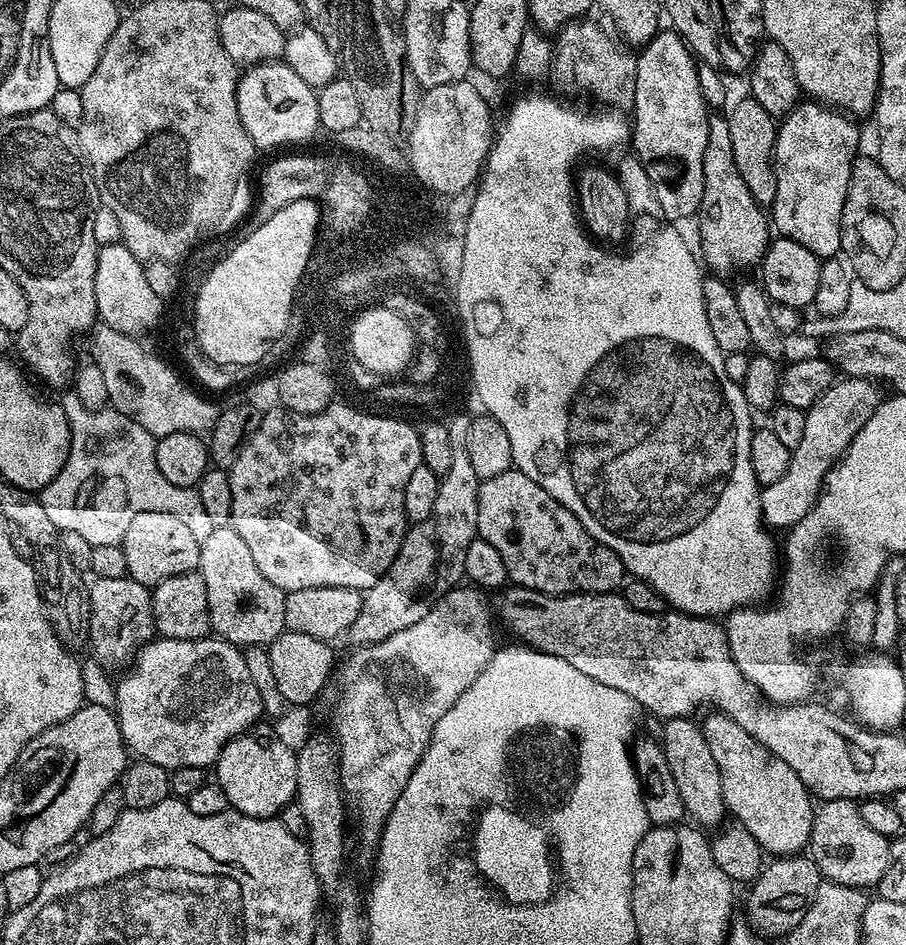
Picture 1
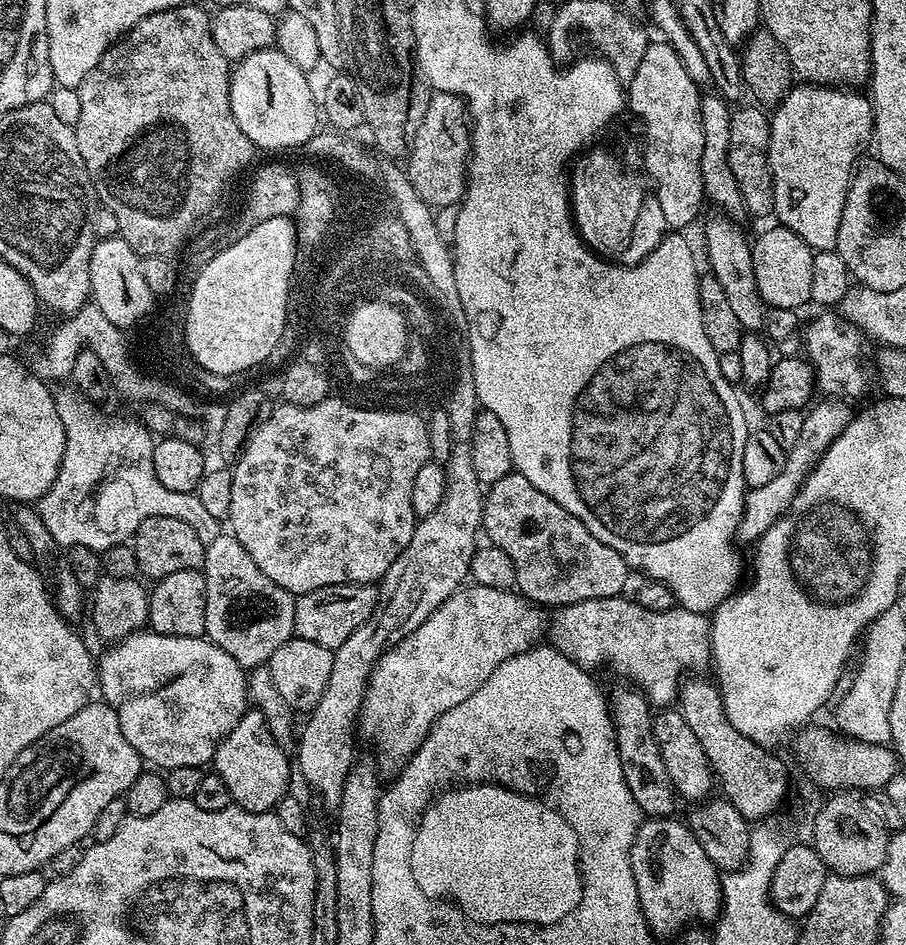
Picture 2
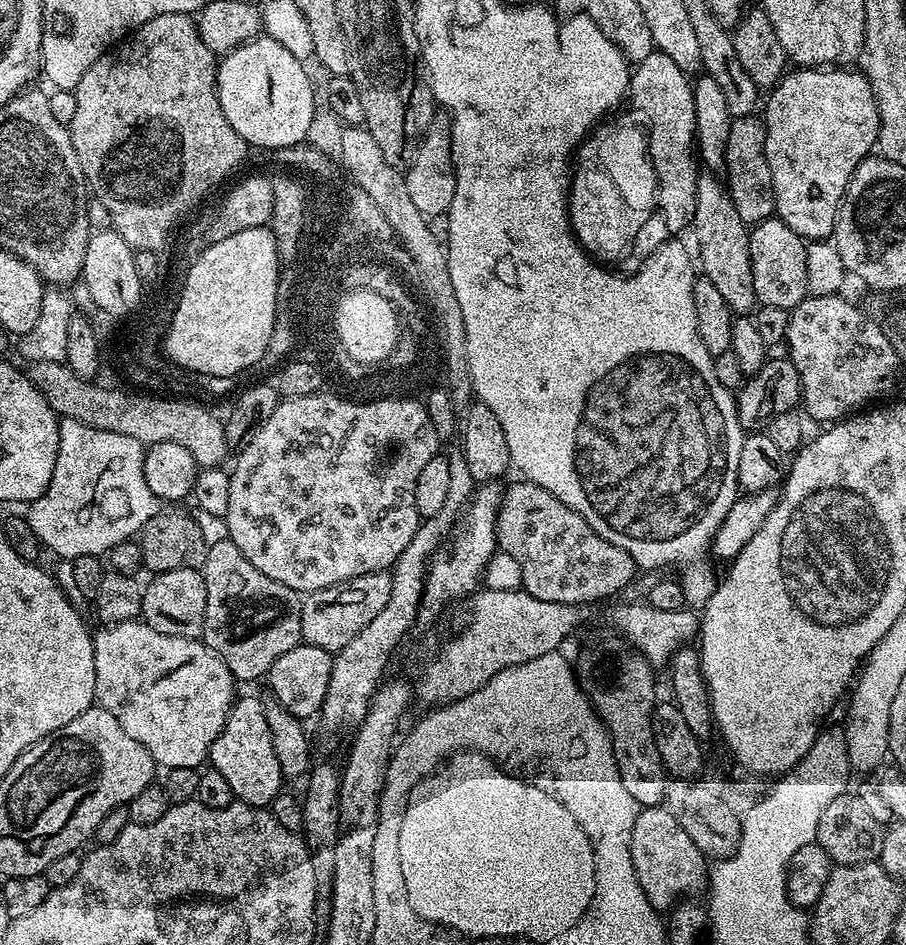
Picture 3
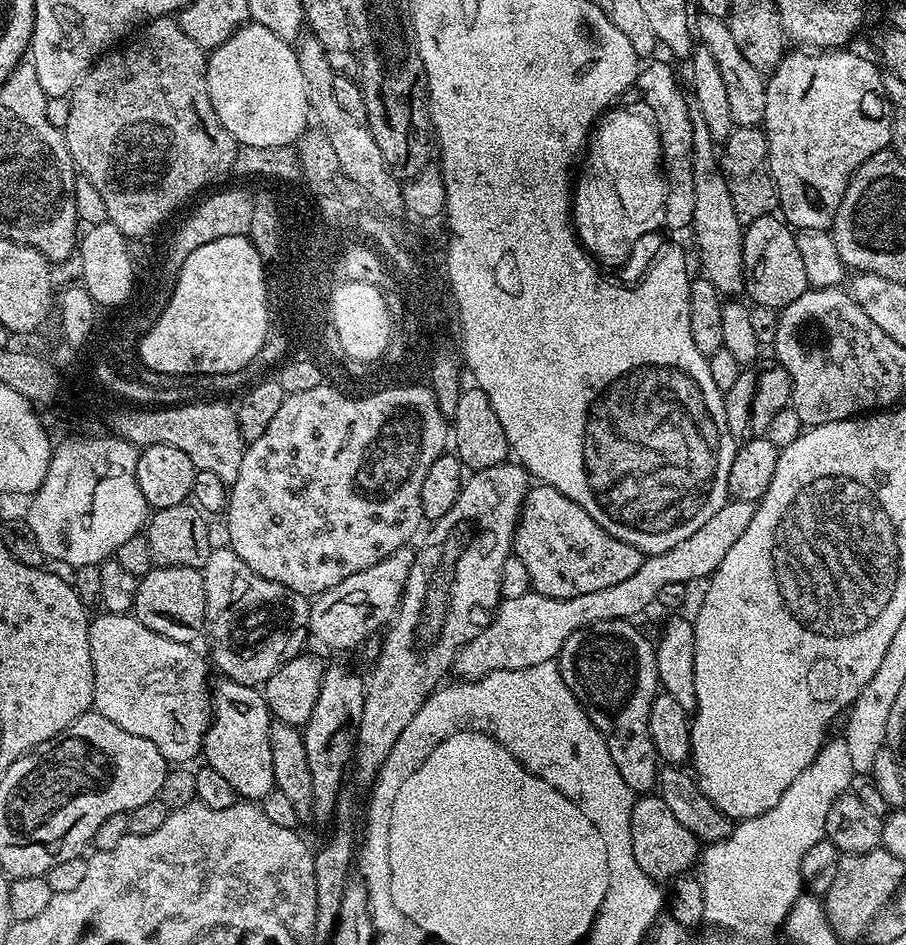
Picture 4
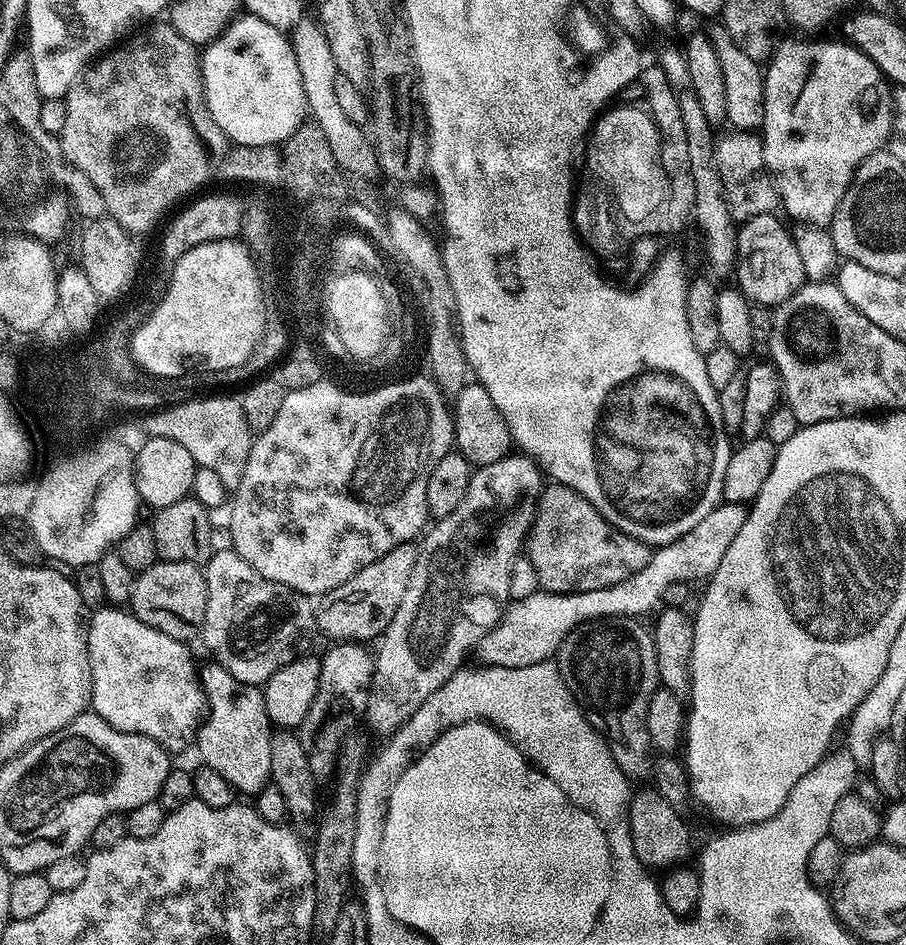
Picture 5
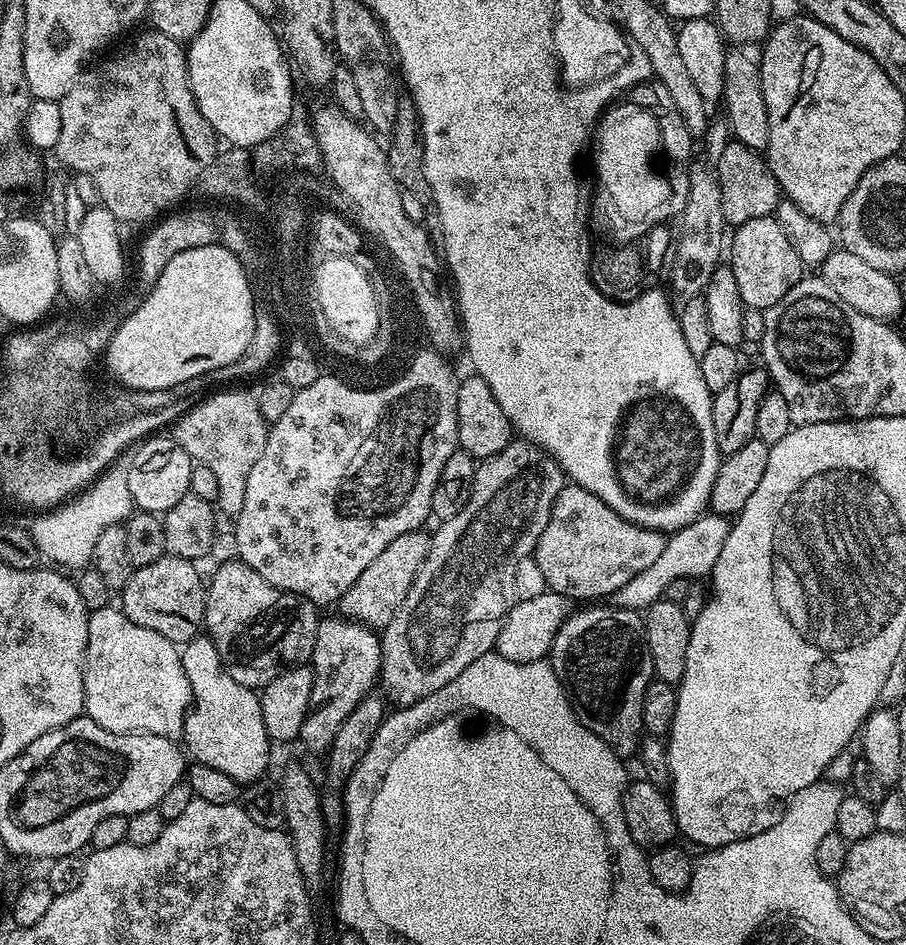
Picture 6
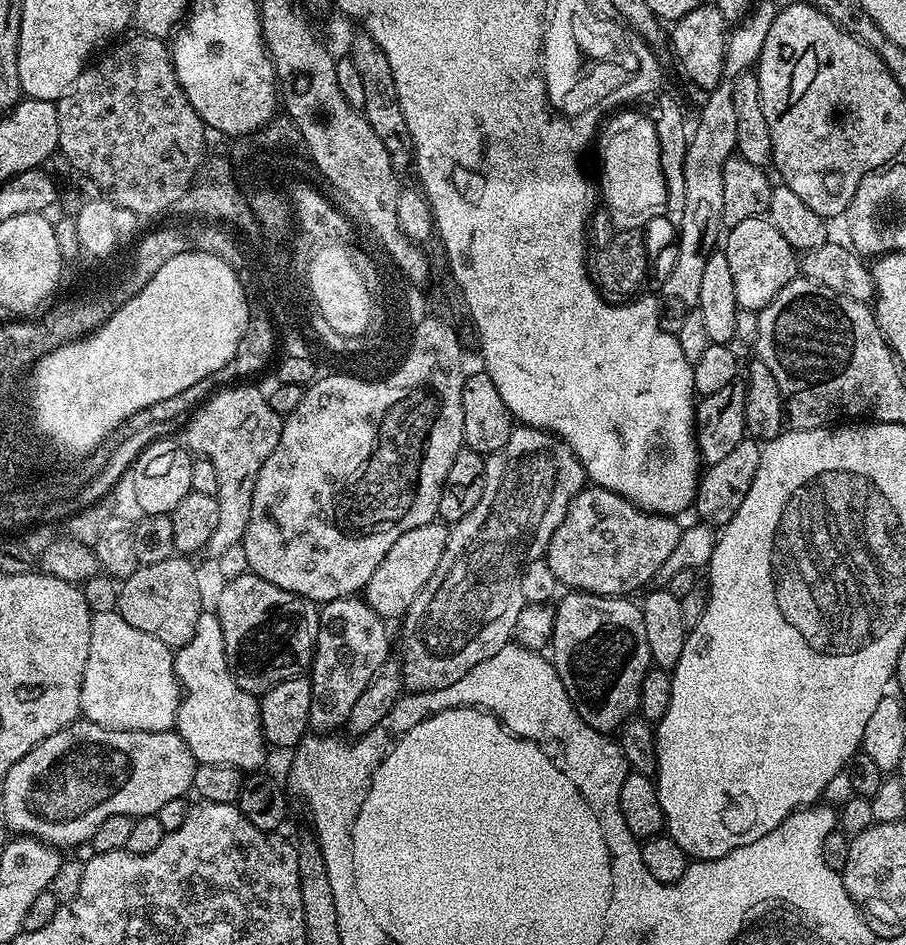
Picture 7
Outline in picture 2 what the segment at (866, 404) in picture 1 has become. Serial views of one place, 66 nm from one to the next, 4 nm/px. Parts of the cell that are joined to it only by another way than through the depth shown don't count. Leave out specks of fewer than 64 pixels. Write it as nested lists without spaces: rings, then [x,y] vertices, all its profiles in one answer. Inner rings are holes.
[[[824,398],[821,401],[821,404],[813,403],[807,409],[802,422],[802,438],[798,438],[798,446],[787,449],[788,457],[782,474],[777,474],[768,485],[751,489],[745,495],[744,514],[740,517],[738,529],[741,541],[743,539],[749,540],[749,542],[759,540],[762,534],[766,534],[766,530],[770,530],[770,526],[774,526],[774,522],[778,522],[780,515],[794,502],[798,490],[804,485],[804,479],[822,458],[824,451],[834,442],[834,438],[838,438],[838,434],[842,434],[846,430],[846,426],[851,422],[854,412],[853,409],[848,409],[851,407],[845,401],[835,398]]]

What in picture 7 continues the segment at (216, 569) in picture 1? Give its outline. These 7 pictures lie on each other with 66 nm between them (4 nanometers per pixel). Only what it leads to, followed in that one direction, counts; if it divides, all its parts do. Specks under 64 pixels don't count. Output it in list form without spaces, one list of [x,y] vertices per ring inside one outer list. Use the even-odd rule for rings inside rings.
[[[245,574],[220,591],[214,611],[222,626],[228,669],[242,690],[263,694],[278,682],[305,675],[316,652],[320,625],[320,613],[311,600]]]

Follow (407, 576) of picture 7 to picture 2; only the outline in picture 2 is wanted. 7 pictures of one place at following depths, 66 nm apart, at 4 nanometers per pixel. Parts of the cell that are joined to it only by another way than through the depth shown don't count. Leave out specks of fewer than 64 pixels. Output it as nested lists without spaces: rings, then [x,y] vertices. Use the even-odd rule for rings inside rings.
[[[341,584],[307,592],[296,599],[295,637],[335,650],[342,642],[346,642],[366,618],[373,615],[377,604],[379,589],[370,584]]]

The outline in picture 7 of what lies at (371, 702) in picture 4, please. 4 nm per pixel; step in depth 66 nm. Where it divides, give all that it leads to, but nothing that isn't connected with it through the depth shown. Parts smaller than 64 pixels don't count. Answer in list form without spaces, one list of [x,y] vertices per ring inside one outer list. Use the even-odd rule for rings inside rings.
[[[527,426],[513,427],[506,446],[502,450],[494,450],[487,453],[484,462],[484,485],[482,486],[482,498],[478,498],[478,506],[466,514],[456,524],[451,525],[448,529],[448,541],[445,544],[445,552],[442,554],[441,561],[438,562],[437,569],[434,570],[433,576],[418,591],[417,597],[410,603],[408,611],[402,617],[404,625],[400,628],[400,653],[398,659],[400,668],[404,671],[404,687],[409,693],[414,692],[433,692],[442,690],[446,686],[454,686],[462,674],[470,674],[478,662],[486,662],[486,658],[494,658],[498,650],[502,650],[513,639],[518,622],[518,614],[522,614],[525,602],[522,598],[522,574],[524,566],[529,560],[541,559],[547,553],[550,538],[554,538],[554,530],[562,526],[562,518],[566,518],[566,510],[570,502],[578,493],[584,491],[586,487],[586,477],[584,468],[580,464],[579,458],[570,450],[570,446],[565,444],[558,436],[552,435],[551,432],[543,428],[530,428]]]

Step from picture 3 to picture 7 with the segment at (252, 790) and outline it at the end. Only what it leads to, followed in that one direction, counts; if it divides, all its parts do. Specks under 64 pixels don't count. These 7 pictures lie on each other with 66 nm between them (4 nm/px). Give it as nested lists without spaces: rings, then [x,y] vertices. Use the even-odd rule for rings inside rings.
[[[201,611],[198,626],[194,626],[194,638],[190,638],[190,642],[186,642],[186,646],[175,649],[174,659],[176,680],[182,689],[180,705],[176,711],[175,731],[180,733],[196,761],[201,764],[234,766],[245,774],[263,769],[266,745],[260,725],[260,701],[253,693],[242,690],[242,686],[238,686],[238,682],[233,678],[232,671],[228,669],[222,626],[215,611]]]

